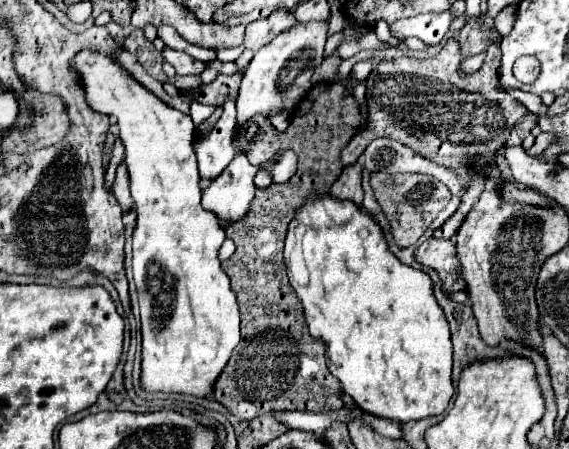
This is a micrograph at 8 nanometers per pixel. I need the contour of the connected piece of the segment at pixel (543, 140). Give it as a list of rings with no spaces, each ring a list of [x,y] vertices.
[[[542,132],[540,136],[536,136],[534,146],[532,146],[530,150],[526,150],[526,154],[530,154],[530,156],[540,156],[540,154],[544,152],[544,148],[546,148],[550,142],[552,142],[552,136],[546,134],[546,132]]]

